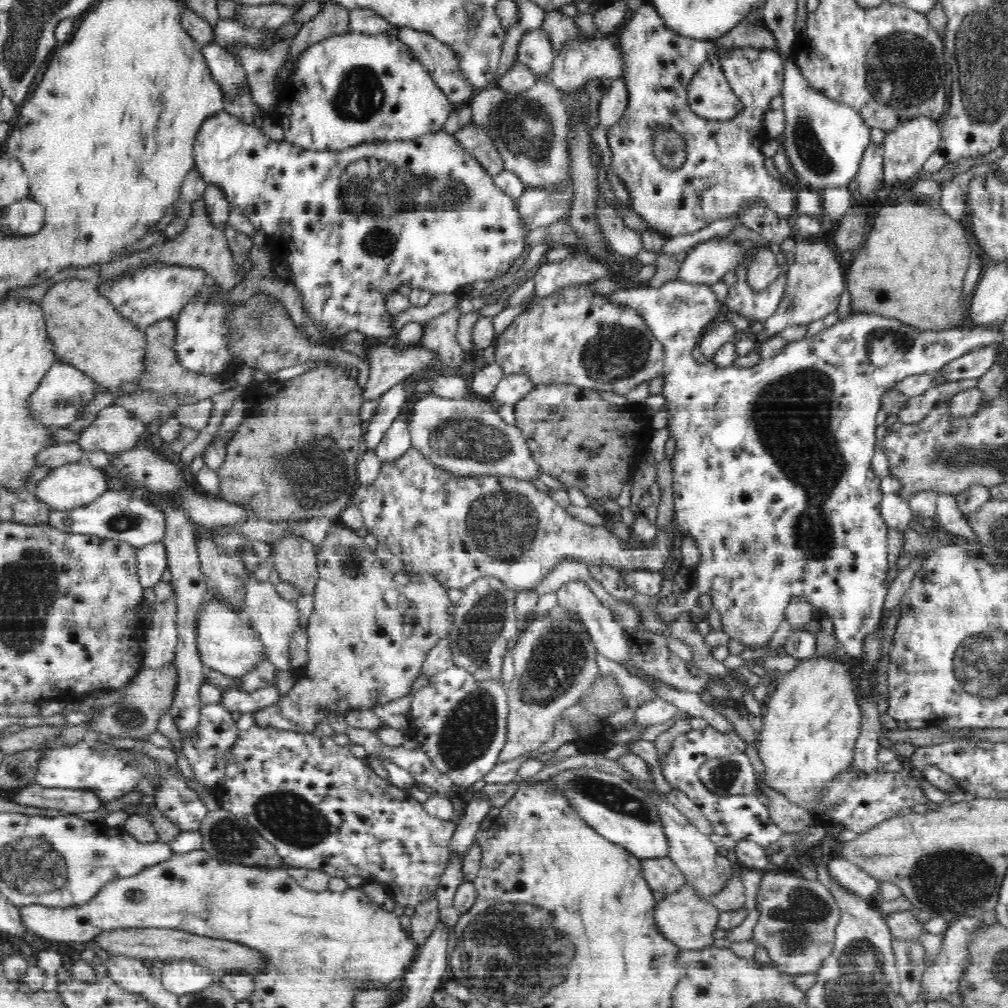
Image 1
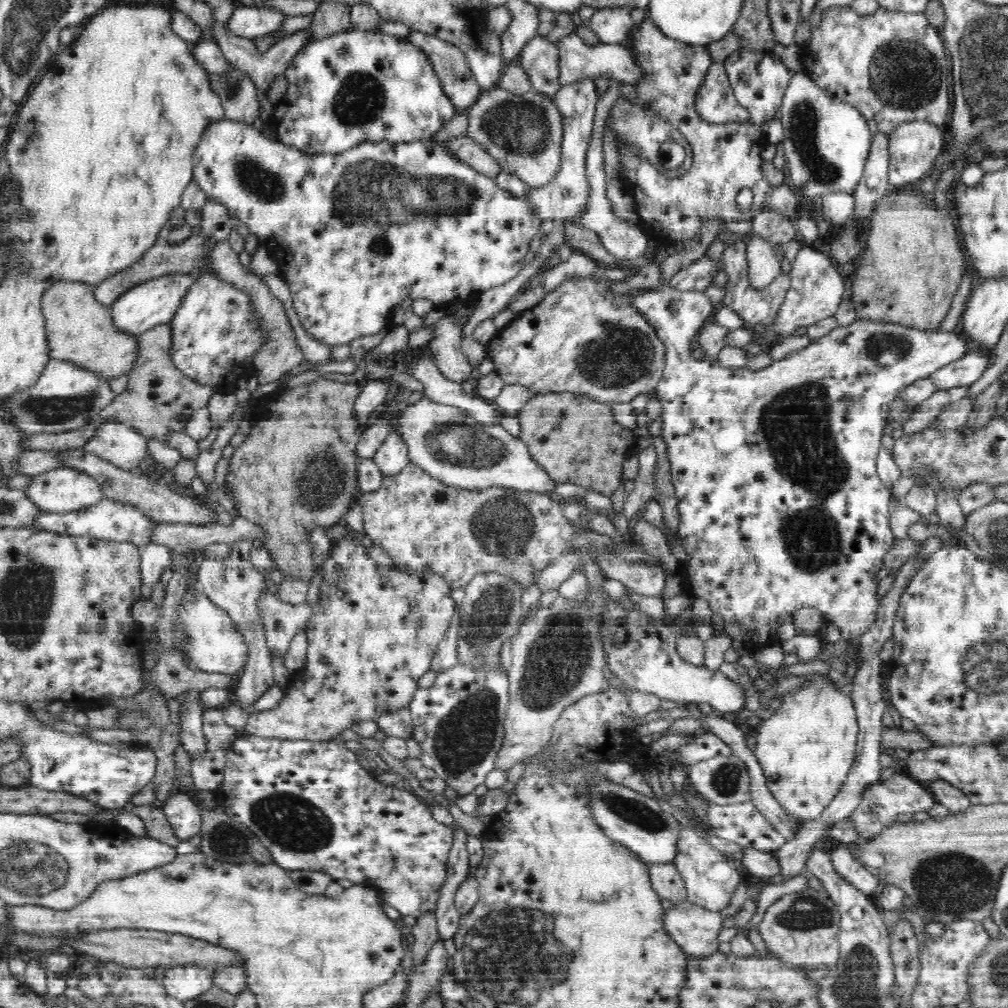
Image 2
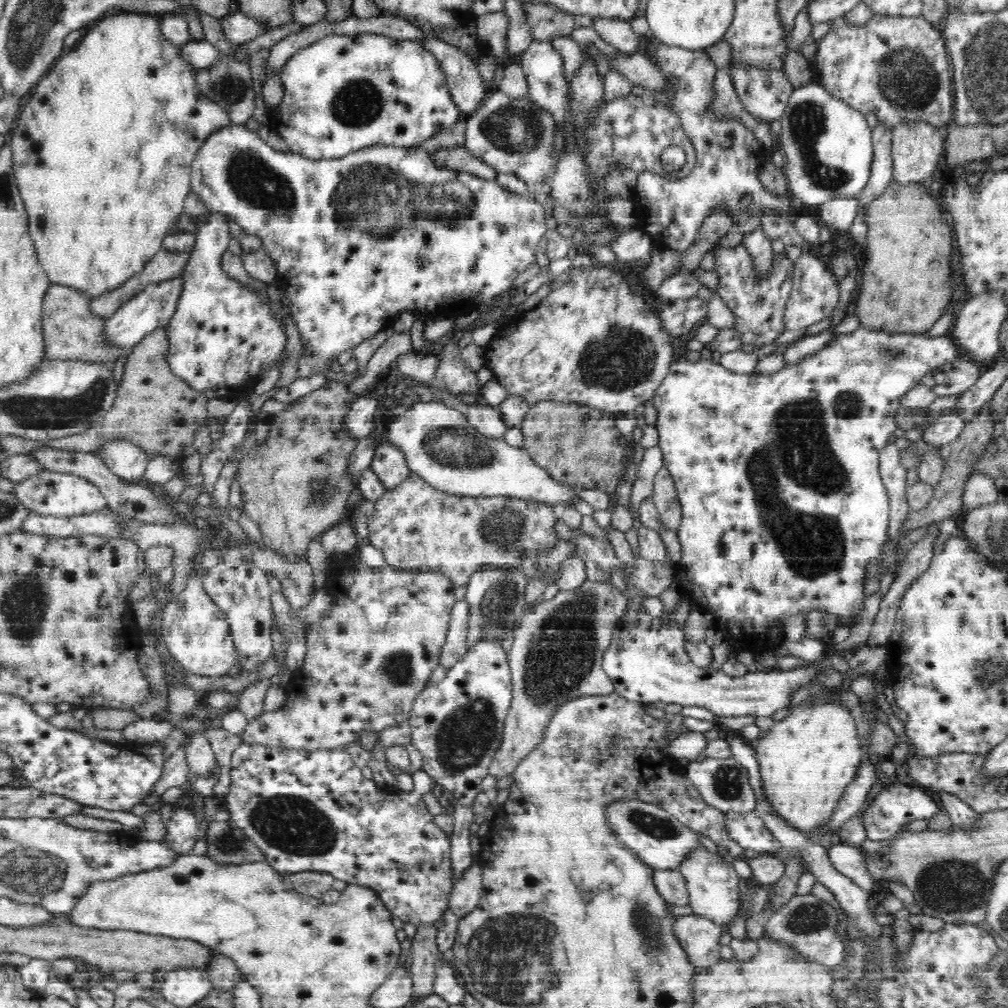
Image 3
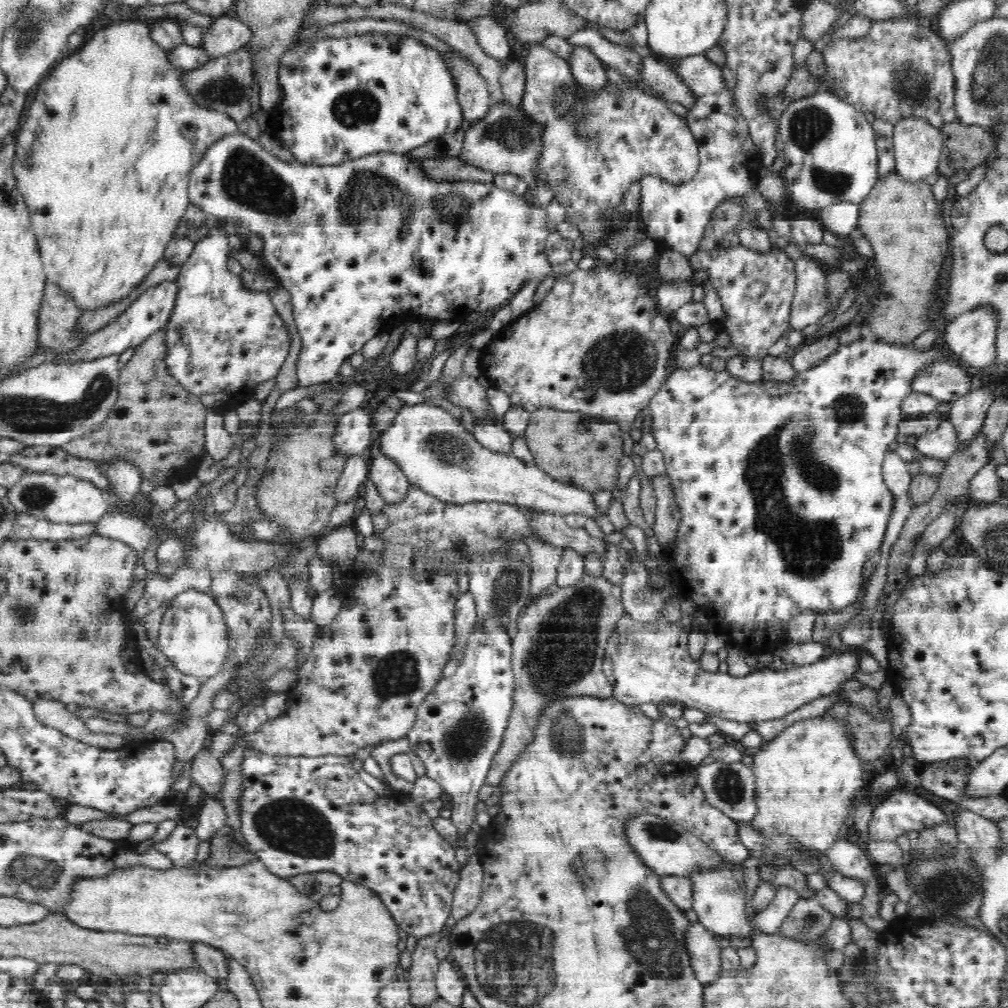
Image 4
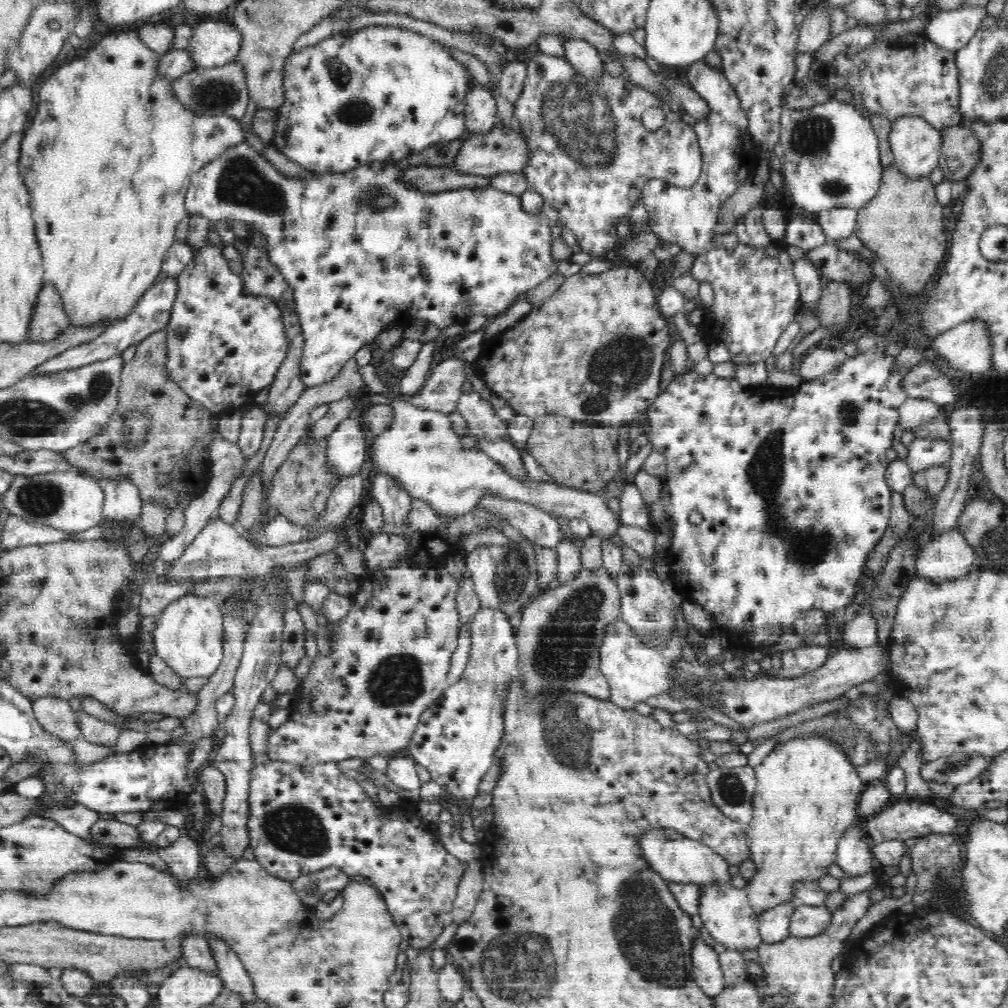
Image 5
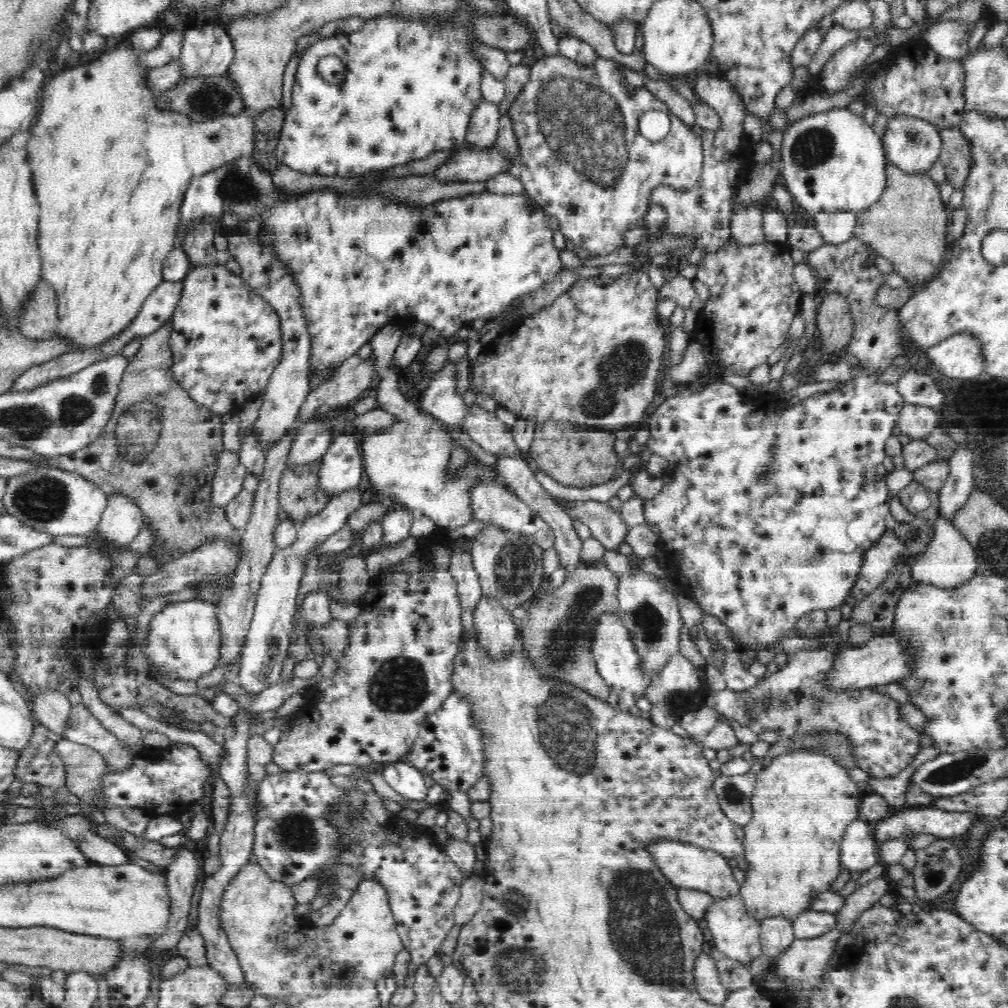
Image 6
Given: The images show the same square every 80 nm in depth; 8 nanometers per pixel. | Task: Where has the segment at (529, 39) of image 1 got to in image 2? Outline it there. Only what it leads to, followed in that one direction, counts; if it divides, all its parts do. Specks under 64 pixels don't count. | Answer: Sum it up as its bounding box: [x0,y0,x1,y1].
[517,33,562,102]

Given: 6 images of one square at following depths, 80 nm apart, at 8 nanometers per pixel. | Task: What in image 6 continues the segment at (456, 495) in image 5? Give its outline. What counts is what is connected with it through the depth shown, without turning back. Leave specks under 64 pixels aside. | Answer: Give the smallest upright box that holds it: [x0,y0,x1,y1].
[362,321,629,550]

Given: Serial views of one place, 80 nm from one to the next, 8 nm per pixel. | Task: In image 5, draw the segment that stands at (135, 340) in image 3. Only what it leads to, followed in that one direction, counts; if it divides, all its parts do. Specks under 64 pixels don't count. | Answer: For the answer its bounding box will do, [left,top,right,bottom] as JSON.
[32,278,177,375]

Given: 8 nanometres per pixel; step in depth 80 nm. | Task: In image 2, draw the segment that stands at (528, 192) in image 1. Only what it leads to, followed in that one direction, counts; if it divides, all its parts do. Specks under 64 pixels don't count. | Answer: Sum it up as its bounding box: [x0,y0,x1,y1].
[524,78,598,222]

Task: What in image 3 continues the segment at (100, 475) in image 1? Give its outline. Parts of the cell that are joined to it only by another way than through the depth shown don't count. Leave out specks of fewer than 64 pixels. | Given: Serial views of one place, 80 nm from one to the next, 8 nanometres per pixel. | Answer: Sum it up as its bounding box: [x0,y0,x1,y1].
[13,471,107,517]

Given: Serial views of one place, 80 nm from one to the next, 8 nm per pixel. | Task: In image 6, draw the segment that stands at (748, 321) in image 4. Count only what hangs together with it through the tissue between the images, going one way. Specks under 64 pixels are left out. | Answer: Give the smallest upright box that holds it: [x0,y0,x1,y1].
[690,240,803,376]

